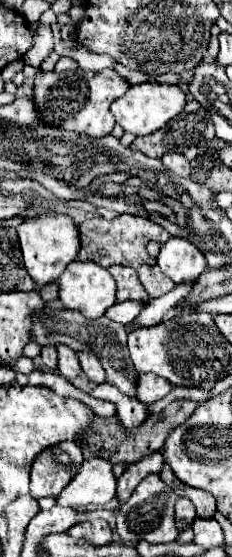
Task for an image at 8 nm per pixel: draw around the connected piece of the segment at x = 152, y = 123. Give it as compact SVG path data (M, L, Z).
M146 81L140 85L130 87L122 97L118 97L110 111L116 119L116 123L126 131L132 133L136 137L144 137L154 133L156 129L164 127L172 117L176 117L178 113L182 113L186 105L186 95L182 93L182 89L178 85L172 83L156 83L156 81Z

